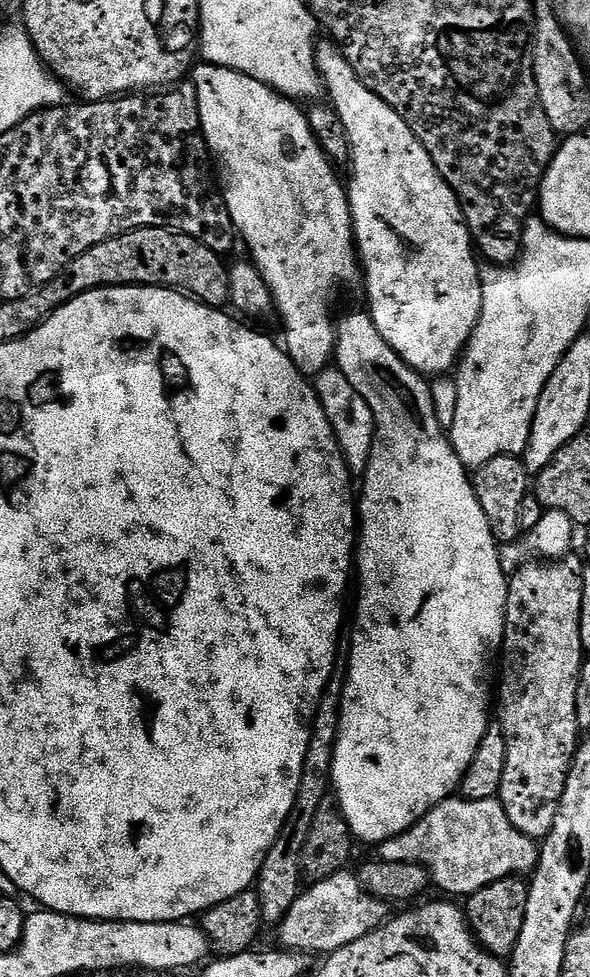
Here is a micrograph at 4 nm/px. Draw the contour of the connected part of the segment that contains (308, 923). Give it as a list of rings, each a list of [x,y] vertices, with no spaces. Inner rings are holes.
[[[348,870],[338,871],[333,876],[317,879],[313,884],[316,884],[313,888],[305,887],[301,891],[300,897],[294,901],[288,913],[279,922],[281,949],[305,954],[313,954],[312,952],[331,954],[380,927],[381,901],[364,893],[351,871],[349,873]]]

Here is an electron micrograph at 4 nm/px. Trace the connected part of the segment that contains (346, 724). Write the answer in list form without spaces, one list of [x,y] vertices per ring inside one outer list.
[[[372,364],[374,368],[368,368],[368,390],[356,391],[360,399],[364,401],[368,410],[374,410],[372,416],[372,449],[368,455],[368,462],[364,466],[362,479],[364,479],[364,489],[361,490],[360,496],[358,492],[358,547],[354,552],[354,568],[360,572],[360,597],[356,600],[356,625],[352,628],[352,645],[348,648],[348,677],[344,680],[344,689],[338,692],[338,723],[336,726],[336,743],[332,749],[332,775],[330,777],[331,787],[336,792],[335,803],[338,805],[338,811],[344,817],[344,821],[348,824],[348,831],[352,833],[357,841],[365,840],[368,844],[378,844],[384,846],[390,838],[394,838],[398,834],[402,834],[408,828],[413,828],[425,814],[434,806],[438,806],[442,801],[449,799],[459,789],[460,780],[464,776],[465,770],[470,766],[470,762],[474,758],[474,754],[478,750],[478,746],[482,742],[482,738],[488,733],[490,727],[490,688],[488,692],[488,651],[495,649],[504,638],[504,607],[508,601],[508,581],[509,577],[504,576],[504,568],[500,565],[500,552],[498,541],[492,537],[490,526],[486,522],[486,514],[482,514],[482,506],[478,502],[475,490],[472,489],[472,481],[466,467],[456,456],[456,451],[452,449],[449,437],[439,428],[438,425],[432,424],[427,428],[424,425],[424,420],[432,420],[436,416],[436,404],[432,401],[432,396],[428,393],[427,379],[421,378],[417,373],[413,372],[407,364],[401,368],[392,368],[392,366],[384,366],[384,364]]]

